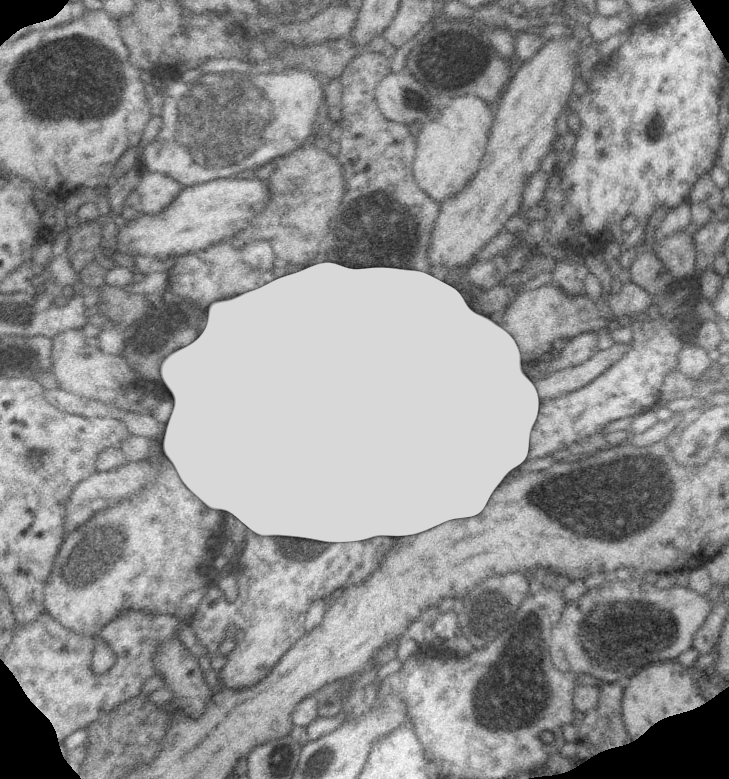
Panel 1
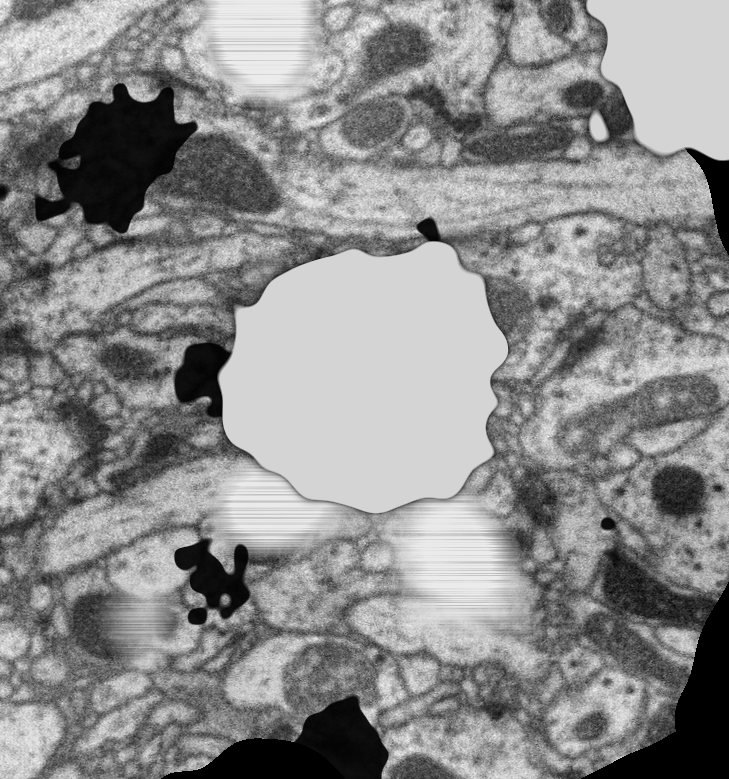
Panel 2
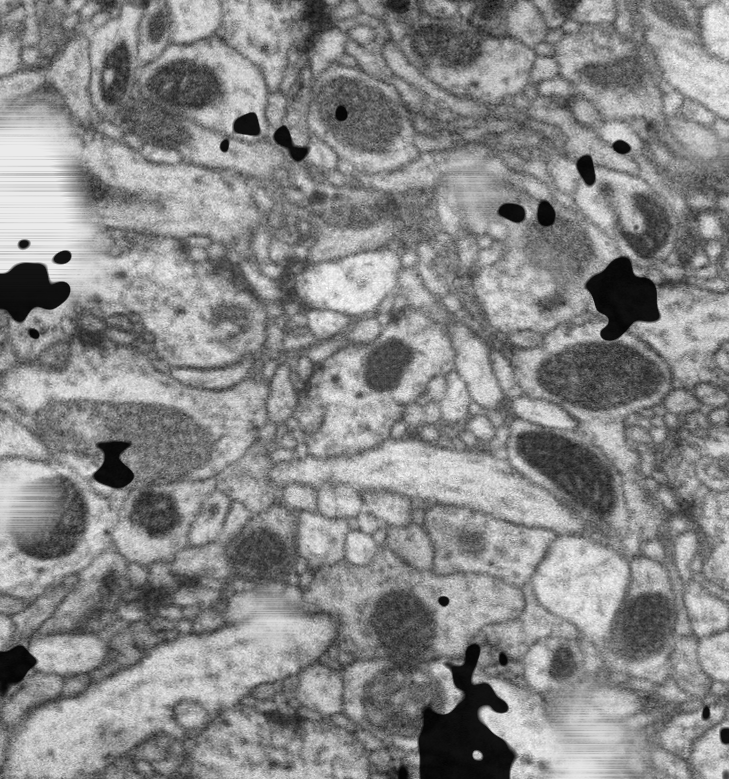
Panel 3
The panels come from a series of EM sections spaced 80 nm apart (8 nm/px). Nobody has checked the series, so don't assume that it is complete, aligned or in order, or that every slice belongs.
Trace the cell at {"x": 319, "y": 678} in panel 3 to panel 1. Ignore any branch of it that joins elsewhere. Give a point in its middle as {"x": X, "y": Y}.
{"x": 156, "y": 190}

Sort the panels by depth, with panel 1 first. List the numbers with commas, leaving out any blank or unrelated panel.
1, 2, 3

